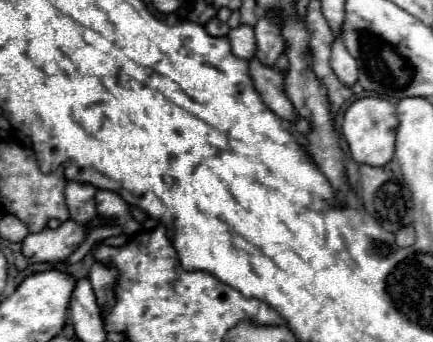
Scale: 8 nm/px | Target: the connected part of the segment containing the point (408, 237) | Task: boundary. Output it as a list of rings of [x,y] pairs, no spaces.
[[[407,227],[407,229],[401,229],[399,233],[395,233],[395,243],[399,247],[411,247],[415,243],[415,231],[413,231],[413,227]]]

